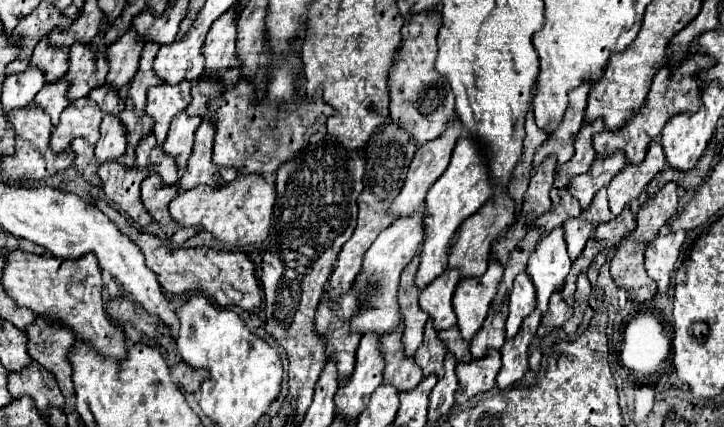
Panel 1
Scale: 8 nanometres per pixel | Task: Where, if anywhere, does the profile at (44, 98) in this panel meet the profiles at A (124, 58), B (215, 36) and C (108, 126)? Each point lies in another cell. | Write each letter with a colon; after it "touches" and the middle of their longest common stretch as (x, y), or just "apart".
A: apart
B: apart
C: apart

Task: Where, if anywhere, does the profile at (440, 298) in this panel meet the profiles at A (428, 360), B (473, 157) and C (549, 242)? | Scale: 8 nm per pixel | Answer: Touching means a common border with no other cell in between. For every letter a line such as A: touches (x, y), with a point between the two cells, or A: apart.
A: touches (433, 324)
B: touches (435, 279)
C: apart

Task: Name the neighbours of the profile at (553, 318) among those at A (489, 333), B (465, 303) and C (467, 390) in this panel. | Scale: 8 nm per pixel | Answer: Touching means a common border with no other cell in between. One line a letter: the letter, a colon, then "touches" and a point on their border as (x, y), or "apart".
A: apart
B: apart
C: apart

